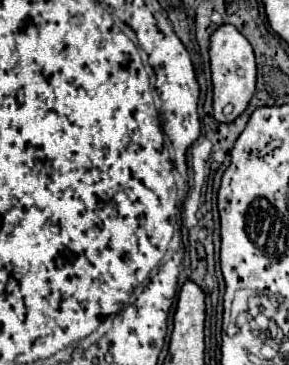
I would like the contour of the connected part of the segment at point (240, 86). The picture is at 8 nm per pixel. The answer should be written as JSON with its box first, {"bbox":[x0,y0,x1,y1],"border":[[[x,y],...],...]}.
{"bbox":[210,24,255,122],"border":[[[231,24],[219,26],[210,37],[210,68],[213,82],[213,118],[217,122],[233,122],[250,103],[255,92],[255,56],[249,40]]]}

